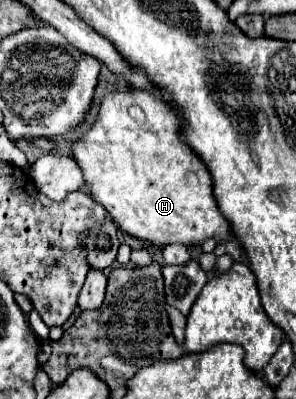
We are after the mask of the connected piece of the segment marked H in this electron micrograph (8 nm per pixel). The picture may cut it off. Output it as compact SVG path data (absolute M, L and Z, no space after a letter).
M144 89L110 91L100 103L98 117L90 131L72 143L72 155L84 173L92 199L108 211L124 233L152 245L200 245L200 241L208 237L214 237L218 243L232 239L228 221L214 201L212 177L206 165L180 139L178 117L160 97L144 93Z

